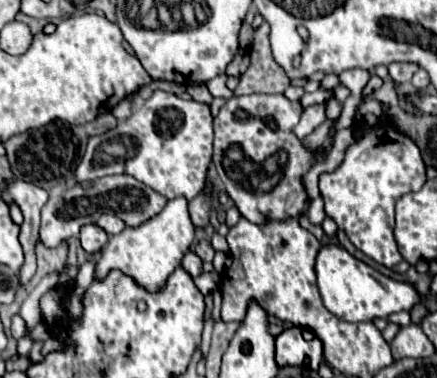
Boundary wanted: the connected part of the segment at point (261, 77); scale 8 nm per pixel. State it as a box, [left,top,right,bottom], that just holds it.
[238,21,290,93]

